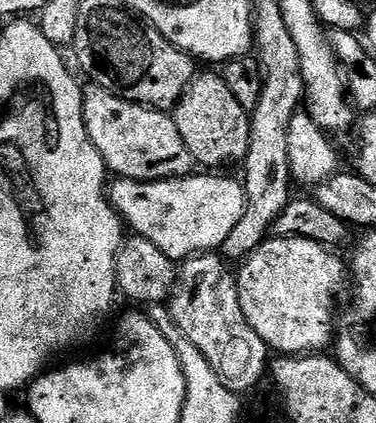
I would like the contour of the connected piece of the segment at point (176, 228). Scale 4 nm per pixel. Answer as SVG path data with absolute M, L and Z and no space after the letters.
M191 173L147 183L115 178L108 187L110 204L133 234L152 241L169 259L185 261L195 253L217 252L228 241L228 233L236 229L240 217L244 217L245 186L222 175L225 174Z

